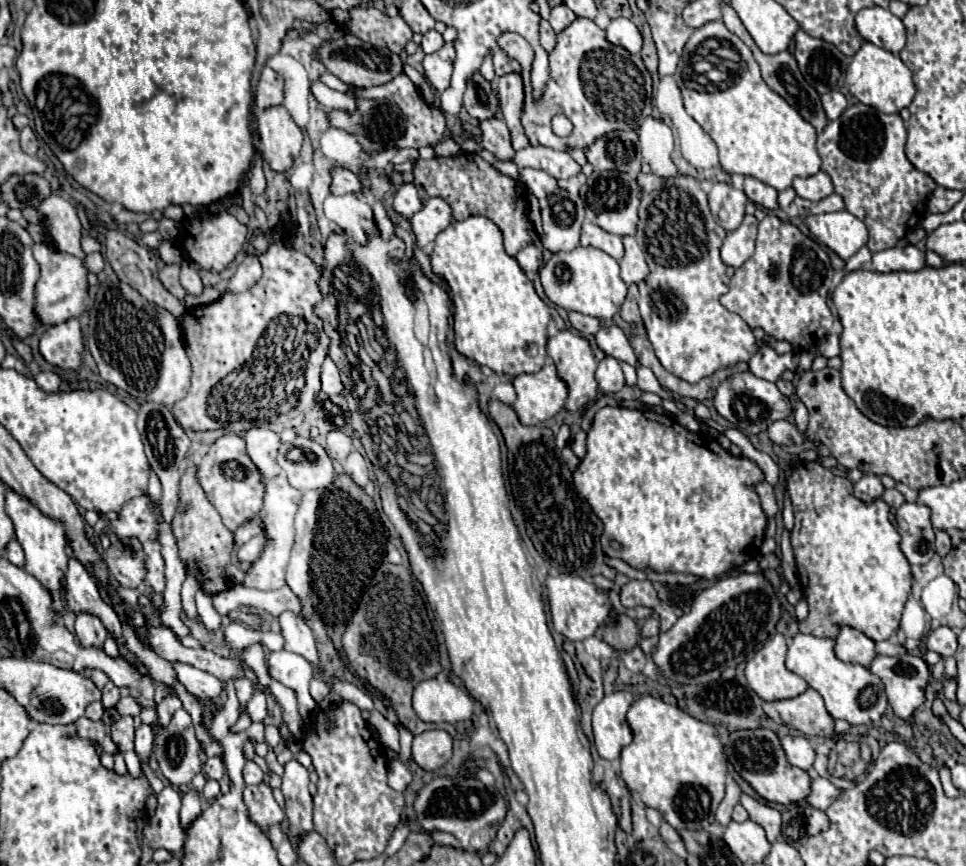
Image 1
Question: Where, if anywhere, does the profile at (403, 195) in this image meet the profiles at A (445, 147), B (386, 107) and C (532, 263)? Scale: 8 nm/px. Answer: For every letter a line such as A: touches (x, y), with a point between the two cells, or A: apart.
A: apart
B: apart
C: apart

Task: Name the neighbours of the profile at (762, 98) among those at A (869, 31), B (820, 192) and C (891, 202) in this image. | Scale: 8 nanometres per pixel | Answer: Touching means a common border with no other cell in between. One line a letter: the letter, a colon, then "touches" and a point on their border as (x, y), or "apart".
A: apart
B: touches (804, 177)
C: touches (818, 152)

